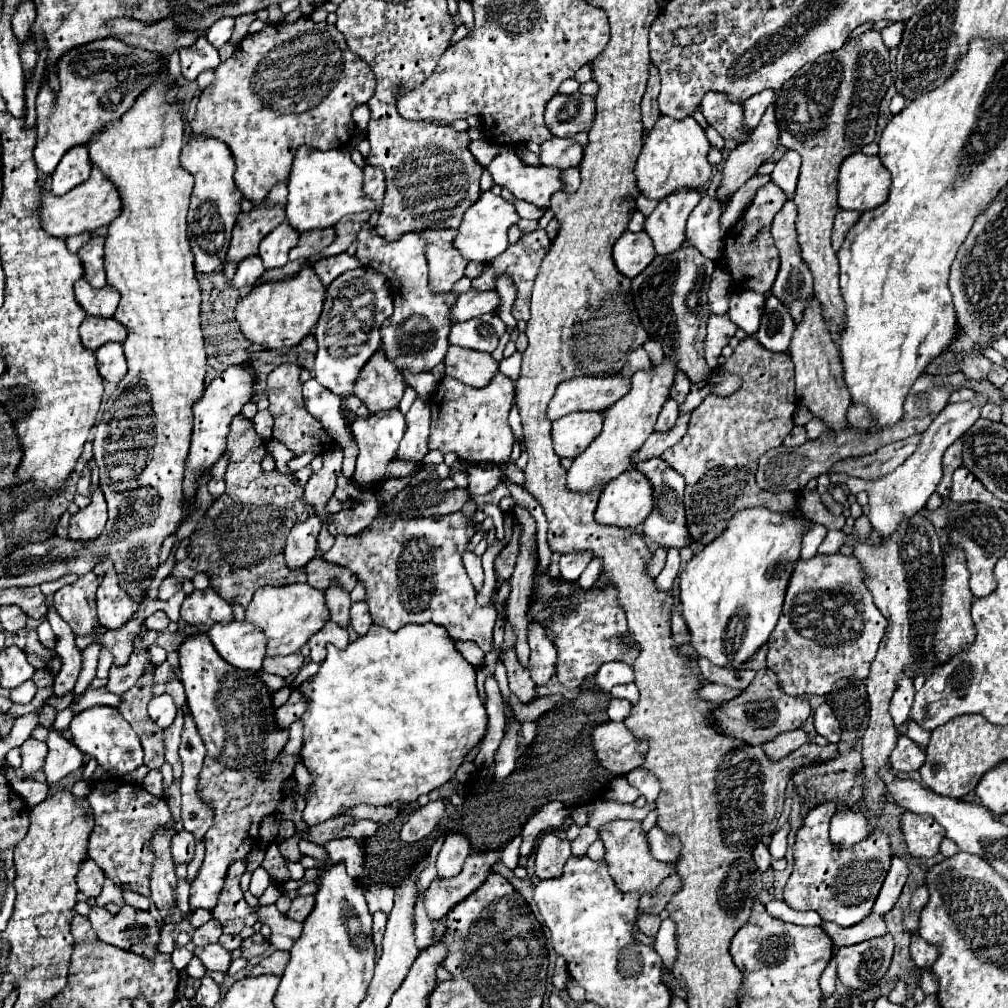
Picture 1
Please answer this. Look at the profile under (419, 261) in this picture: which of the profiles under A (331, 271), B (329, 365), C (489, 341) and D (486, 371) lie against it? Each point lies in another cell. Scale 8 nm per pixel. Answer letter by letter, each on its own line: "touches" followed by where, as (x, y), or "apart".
A: touches (358, 259)
B: touches (393, 298)
C: touches (449, 333)
D: touches (446, 353)

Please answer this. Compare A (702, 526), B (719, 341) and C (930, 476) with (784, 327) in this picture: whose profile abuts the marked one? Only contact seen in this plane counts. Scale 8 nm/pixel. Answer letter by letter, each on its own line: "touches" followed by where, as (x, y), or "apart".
A: touches (766, 347)
B: apart
C: apart

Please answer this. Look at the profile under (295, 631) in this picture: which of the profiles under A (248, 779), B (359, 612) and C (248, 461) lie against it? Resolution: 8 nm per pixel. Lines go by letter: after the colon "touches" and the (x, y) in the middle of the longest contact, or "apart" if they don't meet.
A: apart
B: apart
C: touches (269, 585)

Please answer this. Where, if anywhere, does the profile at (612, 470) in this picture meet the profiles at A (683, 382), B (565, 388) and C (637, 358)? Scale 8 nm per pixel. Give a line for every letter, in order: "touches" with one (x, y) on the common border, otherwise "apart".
A: touches (673, 383)
B: touches (622, 396)
C: touches (640, 370)

